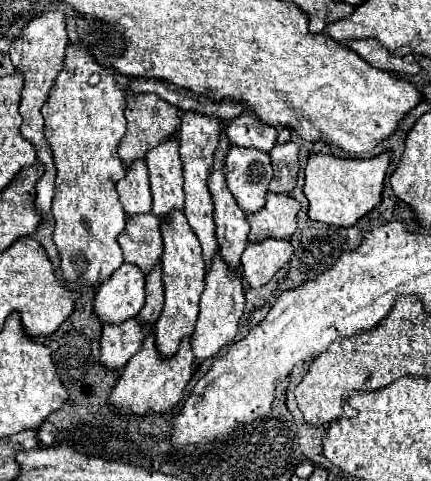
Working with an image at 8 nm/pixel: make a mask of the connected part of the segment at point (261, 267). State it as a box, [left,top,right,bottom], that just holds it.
[241,239,293,289]

